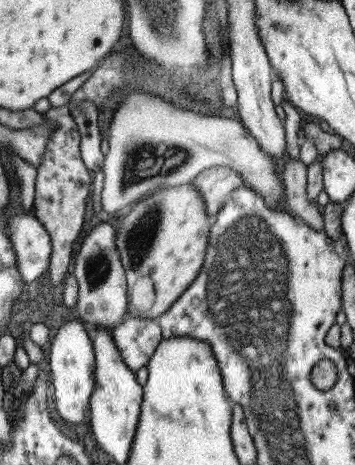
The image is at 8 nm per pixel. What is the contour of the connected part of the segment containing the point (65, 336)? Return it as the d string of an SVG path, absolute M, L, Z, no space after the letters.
M81 319L68 320L57 331L51 341L48 372L51 372L51 387L55 389L55 407L59 415L71 423L81 423L89 409L95 389L95 356L91 339L83 328Z

